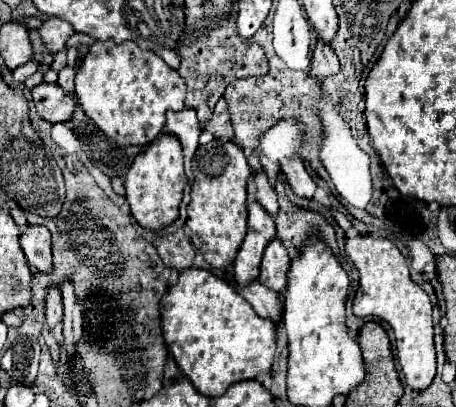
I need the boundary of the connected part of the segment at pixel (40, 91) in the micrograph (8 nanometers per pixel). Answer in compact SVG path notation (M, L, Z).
M40 83L32 89L32 101L38 115L50 123L66 123L76 109L74 99L62 91L60 85Z

